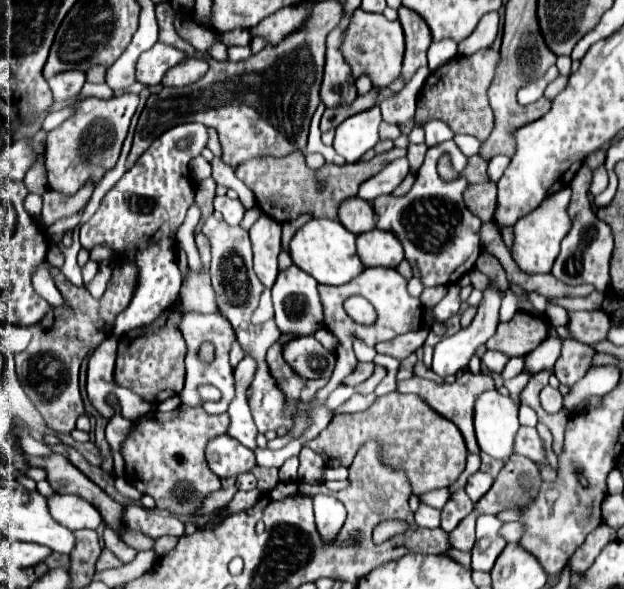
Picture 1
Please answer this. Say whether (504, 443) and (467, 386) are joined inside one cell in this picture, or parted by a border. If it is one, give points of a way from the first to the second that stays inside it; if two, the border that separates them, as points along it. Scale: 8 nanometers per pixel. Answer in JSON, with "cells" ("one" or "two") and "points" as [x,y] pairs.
{"cells":"two","points":[[481,451],[477,443],[475,428],[473,427],[474,408],[476,400],[481,395],[484,395],[484,392],[489,392],[496,388]]}

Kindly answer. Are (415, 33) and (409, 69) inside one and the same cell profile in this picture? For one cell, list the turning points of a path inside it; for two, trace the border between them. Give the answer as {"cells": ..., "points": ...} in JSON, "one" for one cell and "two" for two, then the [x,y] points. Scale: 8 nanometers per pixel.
{"cells":"one","points":[[411,51]]}

